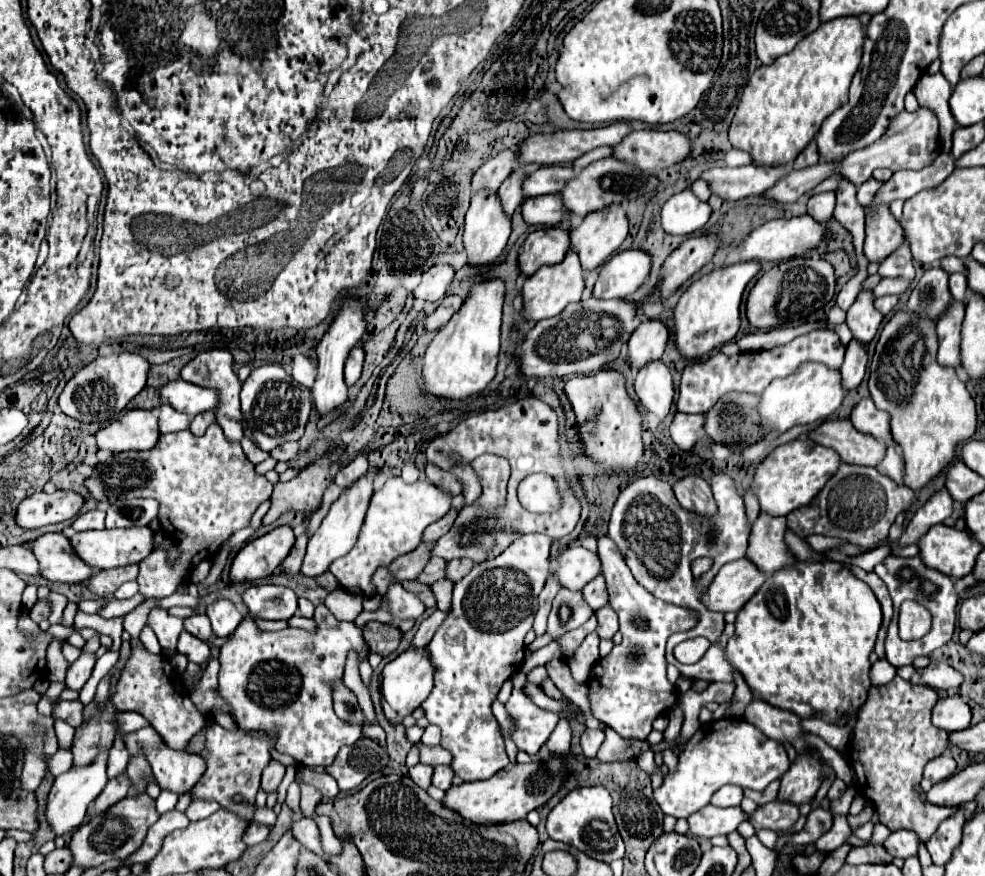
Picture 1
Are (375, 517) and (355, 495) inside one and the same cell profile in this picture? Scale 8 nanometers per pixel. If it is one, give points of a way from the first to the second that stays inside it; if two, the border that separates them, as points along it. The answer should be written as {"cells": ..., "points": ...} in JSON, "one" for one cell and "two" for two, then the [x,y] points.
{"cells":"two","points":[[329,571],[332,562],[335,562],[342,556],[346,556],[355,546],[372,494],[376,491]]}

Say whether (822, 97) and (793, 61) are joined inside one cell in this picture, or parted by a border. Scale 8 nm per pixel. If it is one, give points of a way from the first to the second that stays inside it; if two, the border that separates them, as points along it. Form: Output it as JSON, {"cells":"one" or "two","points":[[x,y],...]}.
{"cells":"one","points":[[813,89],[810,70]]}

